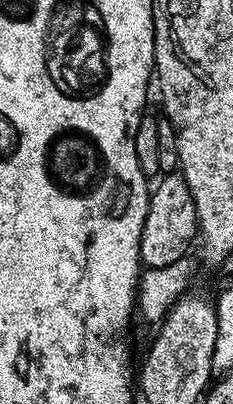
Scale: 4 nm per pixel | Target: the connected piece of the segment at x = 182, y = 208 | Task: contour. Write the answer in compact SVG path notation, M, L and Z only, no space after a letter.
M168 174L159 181L160 185L151 189L148 198L148 209L146 210L146 222L140 235L140 258L145 265L156 266L169 264L175 260L183 260L189 255L188 247L198 236L198 225L196 223L196 206L190 186L184 181L183 175Z

